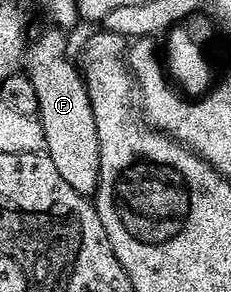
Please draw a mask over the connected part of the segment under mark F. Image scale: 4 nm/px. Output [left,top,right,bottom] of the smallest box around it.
[24,28,100,196]

